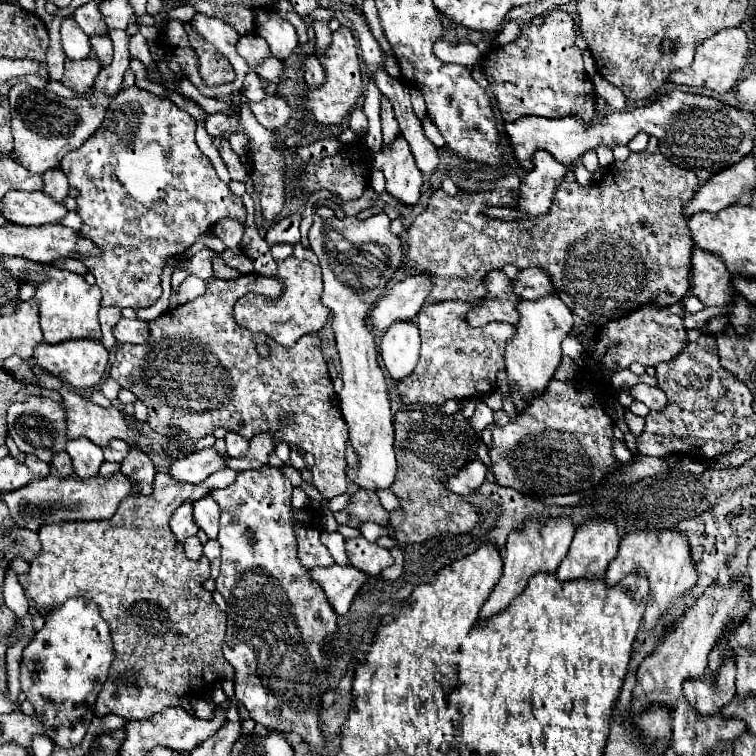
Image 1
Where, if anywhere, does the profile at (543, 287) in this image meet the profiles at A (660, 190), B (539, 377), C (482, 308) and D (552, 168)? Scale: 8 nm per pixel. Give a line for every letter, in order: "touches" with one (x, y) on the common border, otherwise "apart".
A: touches (545, 272)
B: touches (538, 298)
C: touches (513, 291)
D: apart

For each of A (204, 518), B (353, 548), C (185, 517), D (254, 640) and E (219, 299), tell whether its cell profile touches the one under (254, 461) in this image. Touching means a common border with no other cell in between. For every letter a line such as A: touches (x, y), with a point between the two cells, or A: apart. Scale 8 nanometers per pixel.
A: apart
B: apart
C: apart
D: touches (251, 468)
E: touches (265, 432)

